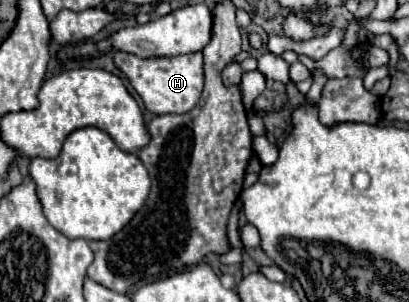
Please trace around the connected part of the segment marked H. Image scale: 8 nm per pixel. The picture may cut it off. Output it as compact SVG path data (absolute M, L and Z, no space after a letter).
M117 50L115 66L129 78L135 92L145 102L145 108L153 114L185 114L195 108L203 90L203 54L181 54L173 58L137 58L133 54Z

